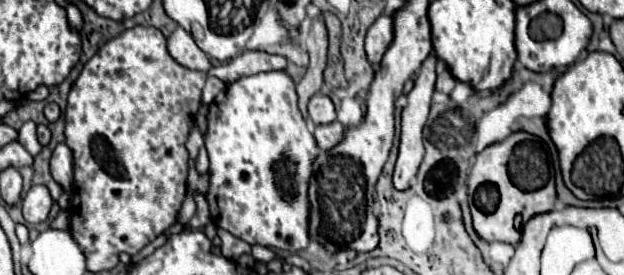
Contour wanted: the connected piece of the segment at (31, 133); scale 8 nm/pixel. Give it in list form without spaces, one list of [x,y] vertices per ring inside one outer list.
[[[25,124],[19,130],[18,141],[19,143],[33,156],[36,157],[38,153],[42,150],[37,138],[37,125]]]

